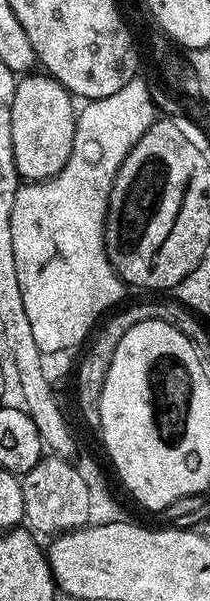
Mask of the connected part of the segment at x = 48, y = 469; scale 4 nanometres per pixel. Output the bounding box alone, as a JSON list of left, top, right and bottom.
[21,455,88,534]

